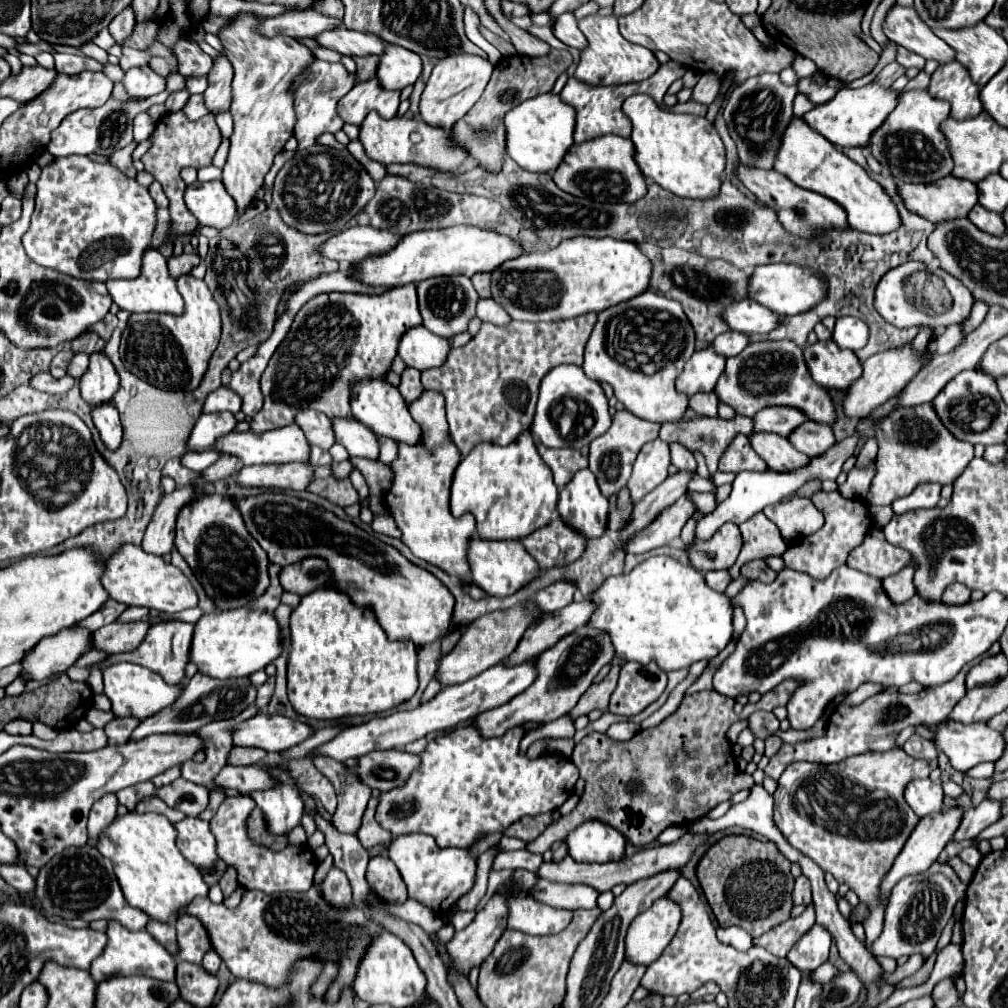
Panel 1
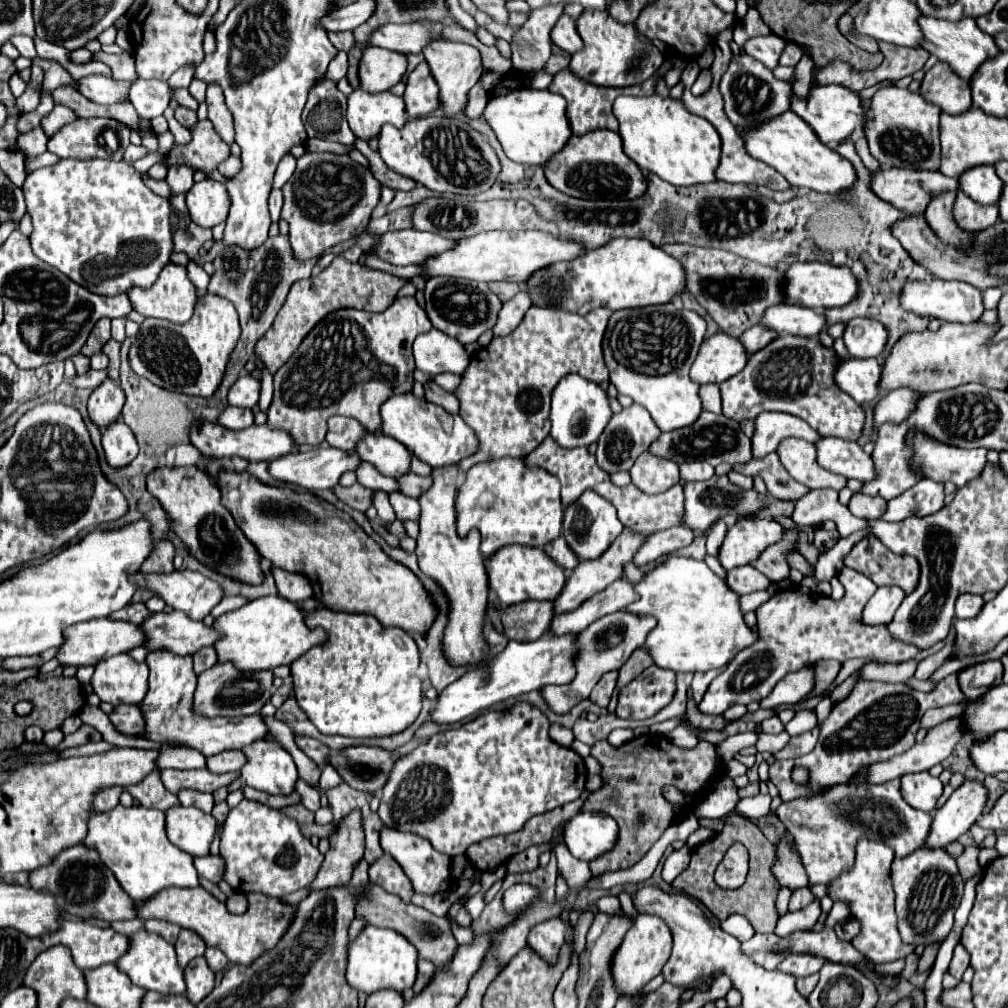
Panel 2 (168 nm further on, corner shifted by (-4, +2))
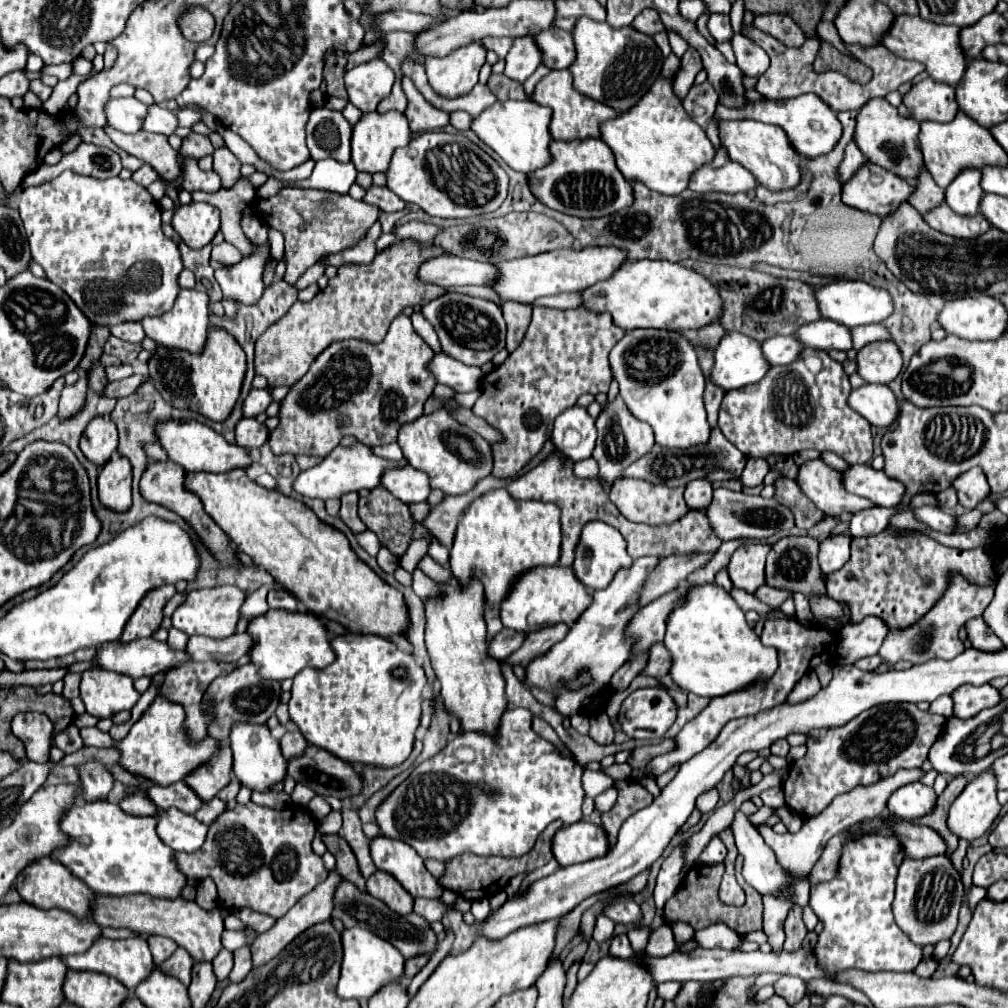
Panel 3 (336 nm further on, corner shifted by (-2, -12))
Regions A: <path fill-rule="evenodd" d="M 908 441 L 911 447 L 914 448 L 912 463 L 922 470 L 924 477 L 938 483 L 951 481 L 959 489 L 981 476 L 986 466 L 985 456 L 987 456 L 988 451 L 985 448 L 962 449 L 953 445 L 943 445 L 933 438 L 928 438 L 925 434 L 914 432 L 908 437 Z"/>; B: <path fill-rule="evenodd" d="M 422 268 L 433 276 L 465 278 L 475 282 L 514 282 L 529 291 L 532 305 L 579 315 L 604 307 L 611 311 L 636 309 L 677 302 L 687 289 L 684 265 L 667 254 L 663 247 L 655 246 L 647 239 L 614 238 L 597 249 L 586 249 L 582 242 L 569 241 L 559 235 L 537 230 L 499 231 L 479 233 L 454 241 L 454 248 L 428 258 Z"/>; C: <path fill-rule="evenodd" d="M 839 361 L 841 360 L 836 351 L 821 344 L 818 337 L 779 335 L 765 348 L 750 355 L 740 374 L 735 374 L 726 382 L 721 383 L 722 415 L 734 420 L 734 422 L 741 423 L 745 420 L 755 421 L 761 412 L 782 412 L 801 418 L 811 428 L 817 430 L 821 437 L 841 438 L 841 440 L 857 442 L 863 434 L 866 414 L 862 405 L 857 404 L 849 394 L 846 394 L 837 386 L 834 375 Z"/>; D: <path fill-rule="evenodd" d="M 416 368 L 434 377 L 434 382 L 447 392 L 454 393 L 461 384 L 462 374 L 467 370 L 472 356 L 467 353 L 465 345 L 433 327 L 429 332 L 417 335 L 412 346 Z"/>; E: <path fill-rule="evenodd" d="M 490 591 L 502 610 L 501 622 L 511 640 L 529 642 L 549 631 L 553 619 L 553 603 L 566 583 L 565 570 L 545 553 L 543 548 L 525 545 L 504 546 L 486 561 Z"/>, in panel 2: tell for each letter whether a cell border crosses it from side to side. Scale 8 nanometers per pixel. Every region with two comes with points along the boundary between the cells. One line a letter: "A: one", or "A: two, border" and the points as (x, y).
A: one
B: two, border (586, 250), (570, 261), (557, 261), (535, 271), (525, 282), (525, 286)
C: one
D: two, border (433, 376), (441, 372), (451, 372), (461, 376)
E: two, border (553, 602), (529, 599), (512, 603), (502, 609)

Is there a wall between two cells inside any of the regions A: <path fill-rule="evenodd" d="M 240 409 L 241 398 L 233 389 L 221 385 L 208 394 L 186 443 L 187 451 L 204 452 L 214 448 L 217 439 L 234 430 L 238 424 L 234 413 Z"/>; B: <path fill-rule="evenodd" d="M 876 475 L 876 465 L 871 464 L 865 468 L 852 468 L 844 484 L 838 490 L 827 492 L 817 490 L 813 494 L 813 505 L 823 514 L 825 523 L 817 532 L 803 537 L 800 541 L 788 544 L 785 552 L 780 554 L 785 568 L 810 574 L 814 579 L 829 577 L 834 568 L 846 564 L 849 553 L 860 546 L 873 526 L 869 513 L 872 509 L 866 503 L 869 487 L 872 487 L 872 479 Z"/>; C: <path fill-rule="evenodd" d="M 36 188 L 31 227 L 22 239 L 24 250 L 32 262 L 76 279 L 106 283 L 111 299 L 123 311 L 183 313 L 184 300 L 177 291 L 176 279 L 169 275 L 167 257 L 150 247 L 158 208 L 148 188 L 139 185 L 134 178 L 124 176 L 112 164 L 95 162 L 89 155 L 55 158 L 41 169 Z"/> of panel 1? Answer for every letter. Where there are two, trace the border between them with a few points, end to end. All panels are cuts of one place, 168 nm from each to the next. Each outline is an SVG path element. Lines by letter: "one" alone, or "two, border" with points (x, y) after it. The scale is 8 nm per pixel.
A: two, border (201, 413), (223, 410), (233, 413)
B: two, border (838, 490), (847, 497), (865, 499)
C: two, border (149, 246), (140, 257), (140, 271), (138, 275), (132, 278), (109, 278), (106, 282)

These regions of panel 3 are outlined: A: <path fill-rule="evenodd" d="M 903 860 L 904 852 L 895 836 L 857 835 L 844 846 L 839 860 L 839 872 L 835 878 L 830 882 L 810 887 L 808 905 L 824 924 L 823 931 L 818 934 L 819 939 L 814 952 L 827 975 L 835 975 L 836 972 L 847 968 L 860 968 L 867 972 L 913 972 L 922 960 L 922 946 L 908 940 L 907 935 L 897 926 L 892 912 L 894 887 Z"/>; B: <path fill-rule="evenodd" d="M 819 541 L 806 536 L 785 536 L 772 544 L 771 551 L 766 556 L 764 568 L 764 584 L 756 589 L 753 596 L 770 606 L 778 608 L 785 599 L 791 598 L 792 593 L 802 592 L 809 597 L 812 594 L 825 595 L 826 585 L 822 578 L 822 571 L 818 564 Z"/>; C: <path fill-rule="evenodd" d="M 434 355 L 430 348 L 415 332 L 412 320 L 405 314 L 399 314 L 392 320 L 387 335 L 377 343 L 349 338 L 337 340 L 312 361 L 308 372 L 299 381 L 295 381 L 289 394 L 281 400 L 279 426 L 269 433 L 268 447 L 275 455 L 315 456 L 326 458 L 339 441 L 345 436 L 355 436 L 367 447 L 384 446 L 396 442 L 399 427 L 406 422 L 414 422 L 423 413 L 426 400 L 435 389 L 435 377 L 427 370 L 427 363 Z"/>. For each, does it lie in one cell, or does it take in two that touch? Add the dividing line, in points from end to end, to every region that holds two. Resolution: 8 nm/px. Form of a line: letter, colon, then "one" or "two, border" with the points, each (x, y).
A: one
B: two, border (764, 583), (766, 582), (791, 593)
C: one

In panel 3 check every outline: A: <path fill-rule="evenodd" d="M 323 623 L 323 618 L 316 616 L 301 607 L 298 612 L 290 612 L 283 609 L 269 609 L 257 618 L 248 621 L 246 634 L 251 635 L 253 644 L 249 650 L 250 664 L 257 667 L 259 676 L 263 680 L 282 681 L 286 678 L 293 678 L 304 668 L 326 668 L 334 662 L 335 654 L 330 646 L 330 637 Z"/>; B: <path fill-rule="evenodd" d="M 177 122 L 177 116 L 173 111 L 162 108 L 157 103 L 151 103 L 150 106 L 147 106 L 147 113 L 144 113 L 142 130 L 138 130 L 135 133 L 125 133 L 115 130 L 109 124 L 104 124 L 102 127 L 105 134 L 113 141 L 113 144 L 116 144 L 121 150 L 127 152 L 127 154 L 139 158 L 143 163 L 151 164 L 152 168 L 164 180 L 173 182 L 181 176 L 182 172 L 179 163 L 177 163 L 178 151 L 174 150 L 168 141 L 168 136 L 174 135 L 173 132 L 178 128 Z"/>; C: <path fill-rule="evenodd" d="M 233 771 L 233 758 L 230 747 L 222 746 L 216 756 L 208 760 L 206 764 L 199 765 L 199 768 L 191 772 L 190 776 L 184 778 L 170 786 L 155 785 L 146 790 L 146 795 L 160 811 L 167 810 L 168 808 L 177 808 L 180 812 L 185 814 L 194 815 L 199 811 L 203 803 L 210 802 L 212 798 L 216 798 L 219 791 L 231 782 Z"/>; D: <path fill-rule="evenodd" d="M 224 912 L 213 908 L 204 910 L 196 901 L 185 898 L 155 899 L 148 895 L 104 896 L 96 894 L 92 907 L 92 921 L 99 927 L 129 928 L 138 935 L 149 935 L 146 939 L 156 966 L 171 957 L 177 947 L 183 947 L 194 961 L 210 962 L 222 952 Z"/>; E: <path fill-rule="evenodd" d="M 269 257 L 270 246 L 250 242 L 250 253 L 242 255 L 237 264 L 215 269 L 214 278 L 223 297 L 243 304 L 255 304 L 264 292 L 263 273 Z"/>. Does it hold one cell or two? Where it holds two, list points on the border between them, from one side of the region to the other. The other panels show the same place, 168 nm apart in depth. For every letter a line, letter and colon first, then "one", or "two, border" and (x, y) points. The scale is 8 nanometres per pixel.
A: one
B: two, border (142, 129), (149, 132), (163, 133), (167, 136)
C: two, border (184, 780), (193, 791), (204, 802)
D: two, border (149, 935), (156, 934), (169, 937), (178, 946)
E: one

